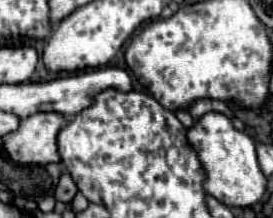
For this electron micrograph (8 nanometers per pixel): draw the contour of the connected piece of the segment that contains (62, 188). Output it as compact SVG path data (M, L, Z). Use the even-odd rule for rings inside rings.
M67 170L61 172L61 178L59 178L59 184L55 188L55 200L61 200L61 202L71 202L73 196L77 194L77 186L71 178L71 174Z

